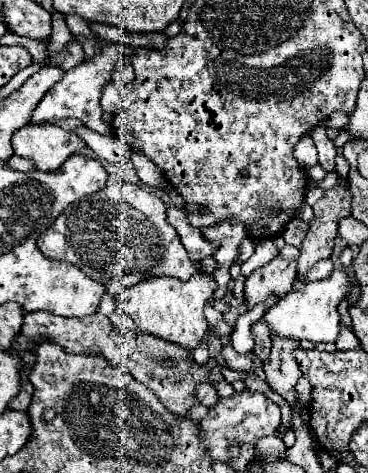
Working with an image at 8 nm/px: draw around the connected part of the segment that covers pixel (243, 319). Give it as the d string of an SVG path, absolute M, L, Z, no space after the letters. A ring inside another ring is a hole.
M271 299L271 303L263 303L263 307L255 307L255 309L247 311L247 313L239 315L237 325L235 325L235 331L233 331L233 335L231 335L231 345L233 345L233 349L235 349L237 353L249 353L249 351L253 351L251 325L257 323L257 321L263 317L263 313L267 311L269 305L273 305L273 299Z

